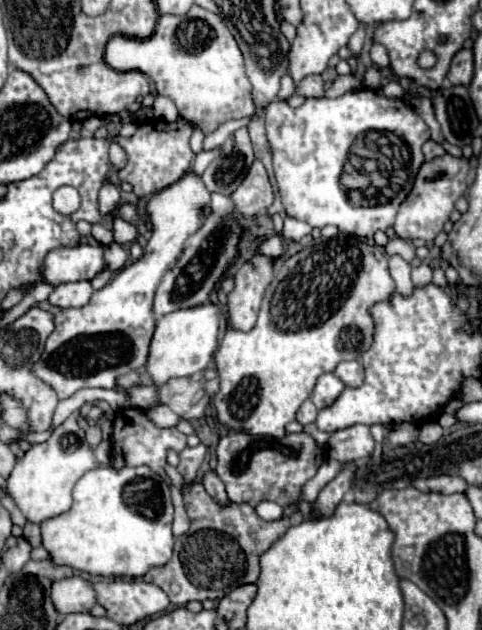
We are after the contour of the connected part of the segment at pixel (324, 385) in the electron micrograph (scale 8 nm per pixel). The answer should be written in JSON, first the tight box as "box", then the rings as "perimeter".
{"box":[311,373,345,409],"perimeter":[[[323,373],[319,379],[317,379],[317,385],[311,393],[311,401],[315,403],[317,409],[323,409],[323,407],[329,407],[337,395],[341,395],[341,391],[345,389],[343,381],[339,377],[335,377],[333,373]]]}

